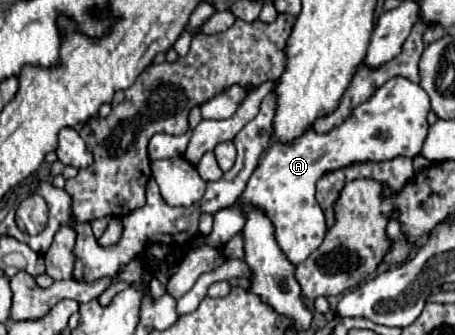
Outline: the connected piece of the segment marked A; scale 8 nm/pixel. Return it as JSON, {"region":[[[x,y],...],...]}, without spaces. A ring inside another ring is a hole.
{"region":[[[397,76],[385,82],[367,102],[359,104],[343,124],[335,126],[327,134],[319,134],[313,128],[291,140],[289,144],[281,144],[275,140],[261,156],[257,170],[249,178],[241,198],[231,208],[219,210],[215,214],[213,232],[209,236],[197,236],[189,248],[211,244],[221,248],[231,236],[239,234],[245,224],[245,216],[241,214],[241,204],[255,204],[261,208],[271,222],[275,224],[275,236],[281,250],[293,264],[303,262],[315,248],[321,246],[325,238],[325,216],[321,206],[315,200],[315,184],[329,170],[339,170],[357,162],[383,162],[393,160],[397,156],[417,156],[423,148],[423,140],[427,136],[427,114],[431,110],[431,102],[427,92],[413,84],[411,80]]]}

